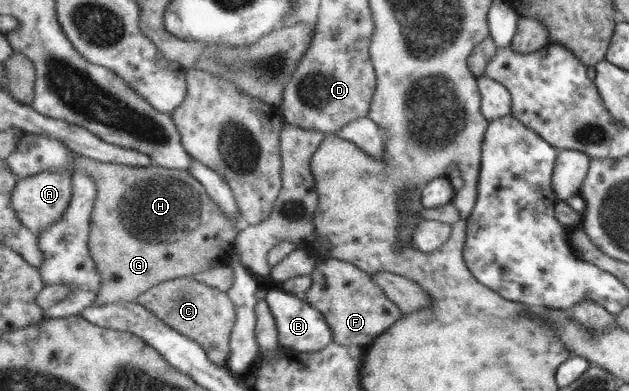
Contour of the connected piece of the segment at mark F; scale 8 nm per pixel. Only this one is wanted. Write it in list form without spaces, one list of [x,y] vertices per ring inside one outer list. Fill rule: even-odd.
[[[324,259],[314,266],[311,278],[314,283],[306,293],[306,301],[326,317],[334,342],[366,347],[402,315],[396,305],[386,301],[383,291],[369,279],[368,273],[350,263]]]

